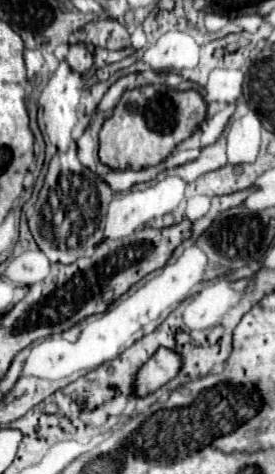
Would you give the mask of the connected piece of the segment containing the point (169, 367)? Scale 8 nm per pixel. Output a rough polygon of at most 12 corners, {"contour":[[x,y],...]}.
{"contour":[[159,348],[135,374],[133,394],[147,396],[183,366],[179,352]]}

